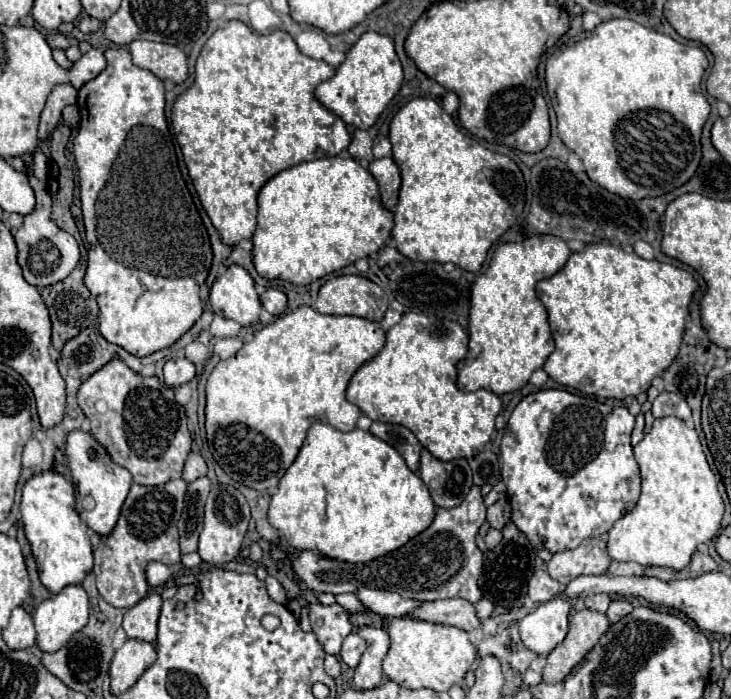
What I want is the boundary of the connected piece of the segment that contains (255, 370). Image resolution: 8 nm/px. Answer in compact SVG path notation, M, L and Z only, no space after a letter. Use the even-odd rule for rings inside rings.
M300 306L300 308L296 308L288 314L282 314L274 322L270 322L262 330L258 330L254 334L254 338L242 346L242 350L238 350L228 360L220 360L216 364L216 368L212 370L212 374L208 376L208 382L206 382L206 440L208 440L208 448L214 456L214 460L222 466L222 470L234 482L240 482L240 484L244 484L248 488L254 488L254 490L274 490L276 482L280 482L280 474L284 474L284 470L288 470L288 466L294 462L296 454L300 452L300 446L304 442L304 434L308 432L308 426L312 426L314 422L326 422L326 424L334 426L342 432L348 432L348 430L356 428L356 420L360 416L360 410L346 400L346 386L348 386L348 380L352 378L352 374L364 362L368 362L370 358L374 358L382 350L384 340L386 340L386 332L380 328L378 322L358 318L358 316L326 316L326 314L316 312L310 306Z

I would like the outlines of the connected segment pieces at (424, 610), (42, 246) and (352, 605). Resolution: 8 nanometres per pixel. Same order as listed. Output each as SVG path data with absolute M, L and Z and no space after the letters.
M448 598L448 600L434 600L424 602L416 614L410 614L410 618L420 618L444 626L458 626L466 632L478 628L482 622L476 616L476 608L472 602L464 598Z
M32 172L28 174L28 178L30 178L30 186L36 194L36 206L30 214L24 216L24 224L14 232L14 240L16 240L16 248L18 248L18 264L24 272L26 282L32 286L44 288L44 286L64 280L74 270L74 266L80 260L80 250L78 250L76 238L64 230L60 230L52 222L52 218L50 218L52 200L50 200L46 184L38 182Z
M338 594L336 596L336 602L340 602L348 612L352 614L364 614L368 608L358 600L356 594Z

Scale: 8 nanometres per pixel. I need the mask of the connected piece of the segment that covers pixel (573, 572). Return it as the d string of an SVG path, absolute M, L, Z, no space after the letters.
M588 538L574 550L556 552L548 562L548 574L560 584L568 584L572 578L586 574L598 576L604 574L610 566L610 556L606 542L602 538Z

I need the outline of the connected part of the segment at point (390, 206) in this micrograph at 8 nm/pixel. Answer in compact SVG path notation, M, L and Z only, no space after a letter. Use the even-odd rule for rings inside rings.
M378 158L378 160L370 162L368 170L372 172L372 176L378 182L382 206L386 210L394 210L394 206L398 202L398 190L400 190L400 170L398 170L396 162L392 158Z

